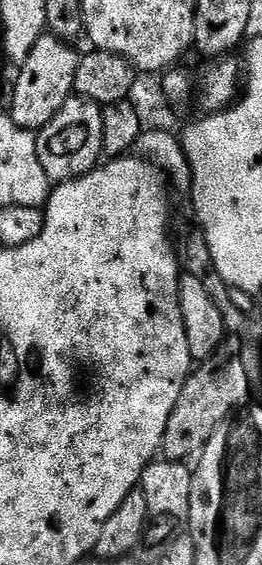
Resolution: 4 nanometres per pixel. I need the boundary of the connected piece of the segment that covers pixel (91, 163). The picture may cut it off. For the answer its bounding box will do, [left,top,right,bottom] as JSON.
[35,96,104,184]

